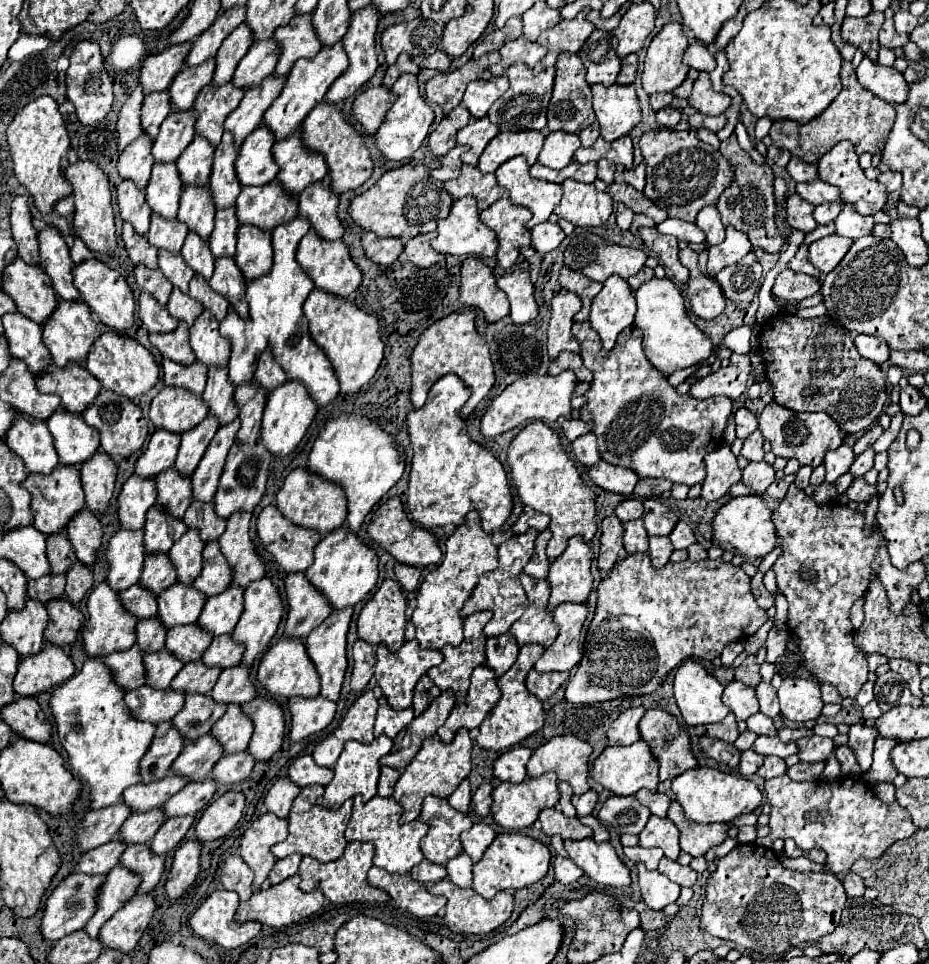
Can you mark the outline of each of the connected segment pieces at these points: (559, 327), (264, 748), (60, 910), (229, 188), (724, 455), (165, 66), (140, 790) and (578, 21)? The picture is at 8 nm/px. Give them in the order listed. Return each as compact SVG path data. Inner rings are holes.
M560 290L552 298L552 316L548 324L548 354L552 360L558 358L562 350L580 352L578 340L570 332L574 314L578 310L580 310L580 298L568 290Z
M254 698L242 706L242 712L252 720L254 734L248 746L248 754L256 760L268 760L284 738L284 714L280 706L270 698Z
M72 874L70 878L62 880L42 910L40 934L50 942L58 942L60 938L84 928L88 918L94 914L92 910L96 910L96 896L102 882L104 876L86 876L86 874Z
M224 132L222 142L216 146L212 174L208 180L208 190L212 194L216 210L230 208L236 202L236 194L240 194L242 190L234 172L234 160L236 160L236 150L232 144L232 136Z
M728 444L712 450L704 458L706 464L706 480L702 482L702 498L704 500L720 500L732 484L736 484L742 476L736 456L730 452Z
M184 42L184 44L170 46L160 54L148 56L142 62L140 82L138 82L140 88L144 90L144 94L166 90L170 86L172 78L176 76L176 72L180 72L188 50L190 50L190 42Z
M166 776L160 782L152 784L136 784L124 790L122 800L130 806L132 812L146 812L160 808L172 794L180 792L186 786L184 778L180 776Z
M572 18L572 20L560 20L554 28L546 30L538 36L538 46L544 46L548 52L540 60L544 68L554 66L560 52L578 52L584 44L584 40L592 34L594 24L586 18Z

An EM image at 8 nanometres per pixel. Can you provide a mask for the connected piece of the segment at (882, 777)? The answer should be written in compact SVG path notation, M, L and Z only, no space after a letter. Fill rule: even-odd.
M878 738L874 744L874 762L870 766L870 770L866 774L862 774L864 782L868 782L870 786L874 784L890 784L896 778L896 770L890 764L890 750L898 744L896 738Z

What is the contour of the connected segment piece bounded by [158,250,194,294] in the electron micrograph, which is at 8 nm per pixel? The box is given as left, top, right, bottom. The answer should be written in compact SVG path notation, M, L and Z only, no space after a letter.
M166 250L158 252L158 266L164 272L164 276L176 286L180 288L184 294L188 294L188 282L194 276L194 270L190 266L186 266L186 262L182 260L180 254L170 254Z

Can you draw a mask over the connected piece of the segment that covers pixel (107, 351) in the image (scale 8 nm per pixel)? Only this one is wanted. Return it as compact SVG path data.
M104 332L96 338L96 342L92 344L92 350L88 352L86 368L92 376L100 380L100 384L106 390L112 390L128 398L138 398L140 394L148 392L158 382L158 376L160 376L160 370L152 352L146 350L134 338L120 336L118 332Z

